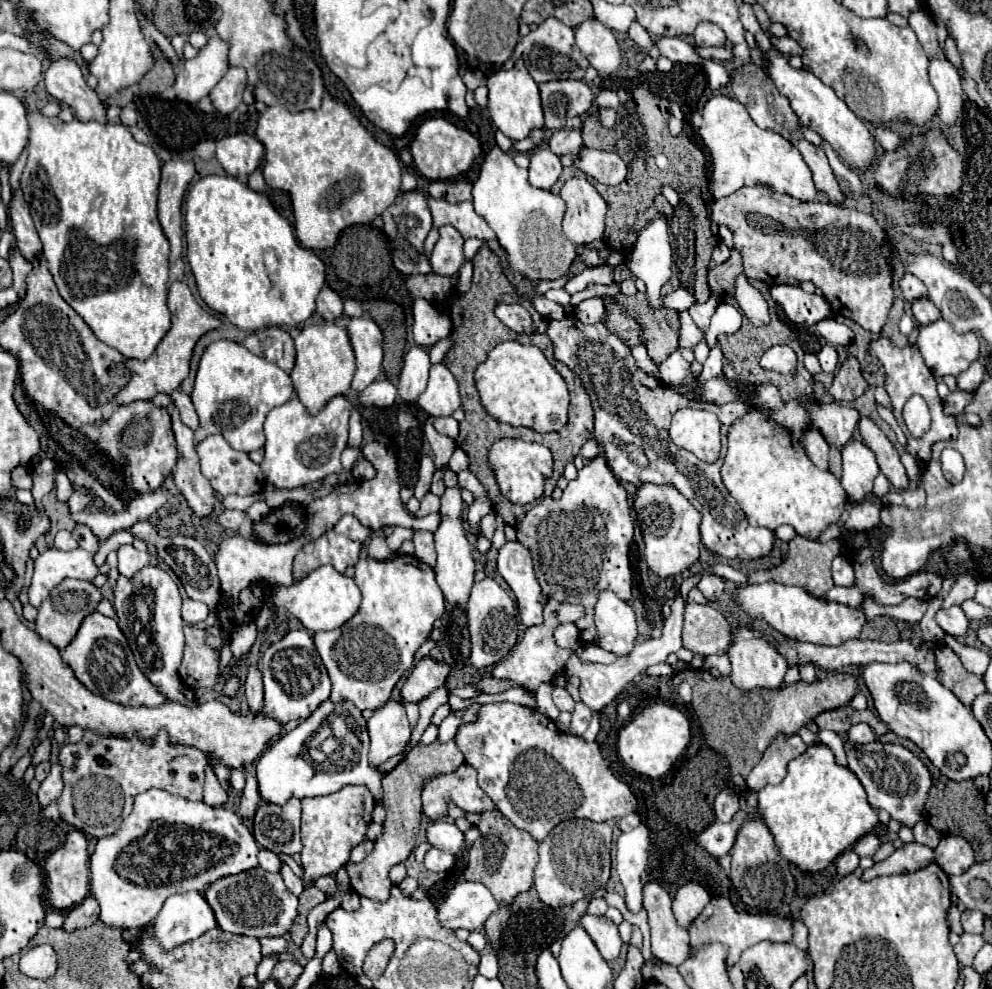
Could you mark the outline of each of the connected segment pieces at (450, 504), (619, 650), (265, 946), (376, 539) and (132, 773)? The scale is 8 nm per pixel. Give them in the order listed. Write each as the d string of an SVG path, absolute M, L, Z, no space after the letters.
M446 489L446 493L442 495L442 523L438 527L438 531L434 533L436 539L436 553L438 553L438 561L434 565L434 573L436 573L436 583L444 595L444 599L454 605L454 607L464 607L468 597L470 597L470 587L474 583L474 557L472 557L472 549L470 543L464 535L462 529L462 499L460 499L460 491L458 489Z
M612 591L600 593L594 619L602 649L618 657L626 657L634 649L638 637L634 611L628 603L616 599Z
M276 937L276 939L262 939L260 945L262 945L262 957L264 959L272 957L272 955L286 953L286 939L280 939L280 937Z
M380 533L374 535L372 541L370 541L370 545L368 545L368 553L370 553L372 559L384 561L384 559L390 555L390 549L388 549L388 545L386 545L386 537L380 535Z
M84 731L80 743L66 743L60 749L60 765L64 781L64 791L58 799L60 817L86 835L100 839L116 831L132 811L134 797L152 787L202 801L204 767L208 761L192 747L168 747L164 735L154 743L140 743L140 739L100 739L94 731Z

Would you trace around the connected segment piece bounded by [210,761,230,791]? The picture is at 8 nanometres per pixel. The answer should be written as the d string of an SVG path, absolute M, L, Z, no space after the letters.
M210 761L210 765L214 767L214 773L216 773L216 777L220 779L220 783L222 783L222 787L228 791L230 789L230 767L224 767L222 763L212 763Z

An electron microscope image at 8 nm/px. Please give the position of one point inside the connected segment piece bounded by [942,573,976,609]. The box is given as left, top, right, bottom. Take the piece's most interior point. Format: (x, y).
(965, 587)

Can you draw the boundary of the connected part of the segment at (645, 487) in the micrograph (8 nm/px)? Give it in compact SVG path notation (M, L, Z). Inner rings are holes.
M640 483L634 495L634 513L646 545L646 565L652 573L664 579L676 577L698 561L700 511L674 485Z

